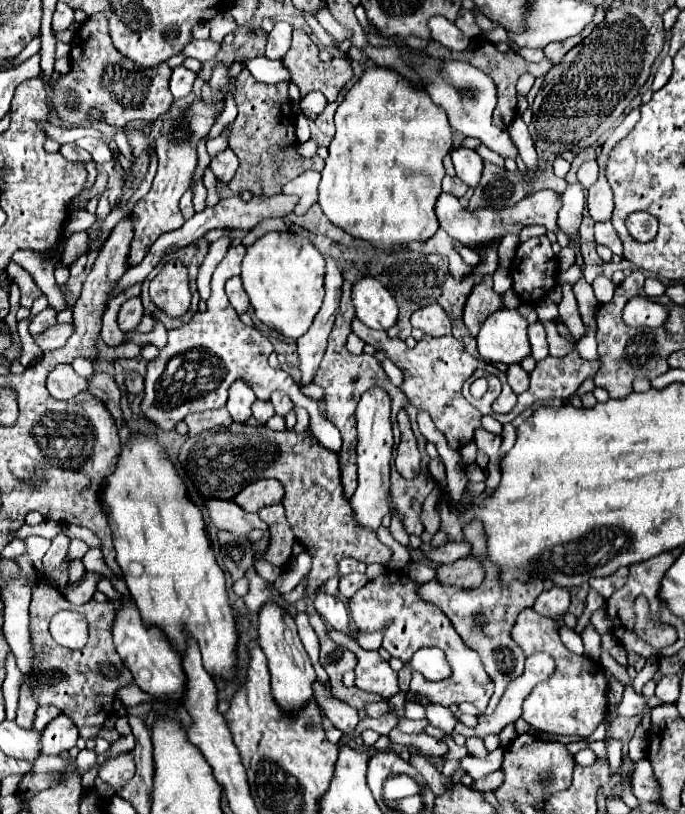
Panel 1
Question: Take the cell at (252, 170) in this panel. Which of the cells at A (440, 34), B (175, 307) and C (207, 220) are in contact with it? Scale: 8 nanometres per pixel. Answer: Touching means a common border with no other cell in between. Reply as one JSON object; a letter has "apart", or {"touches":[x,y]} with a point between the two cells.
{"A":"apart","B":"apart","C":{"touches":[267,196]}}

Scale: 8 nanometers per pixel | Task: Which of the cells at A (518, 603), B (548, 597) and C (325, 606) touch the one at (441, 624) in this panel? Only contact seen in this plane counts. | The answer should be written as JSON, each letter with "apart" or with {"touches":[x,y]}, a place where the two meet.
{"A":{"touches":[466,646]},"B":"apart","C":{"touches":[350,615]}}

